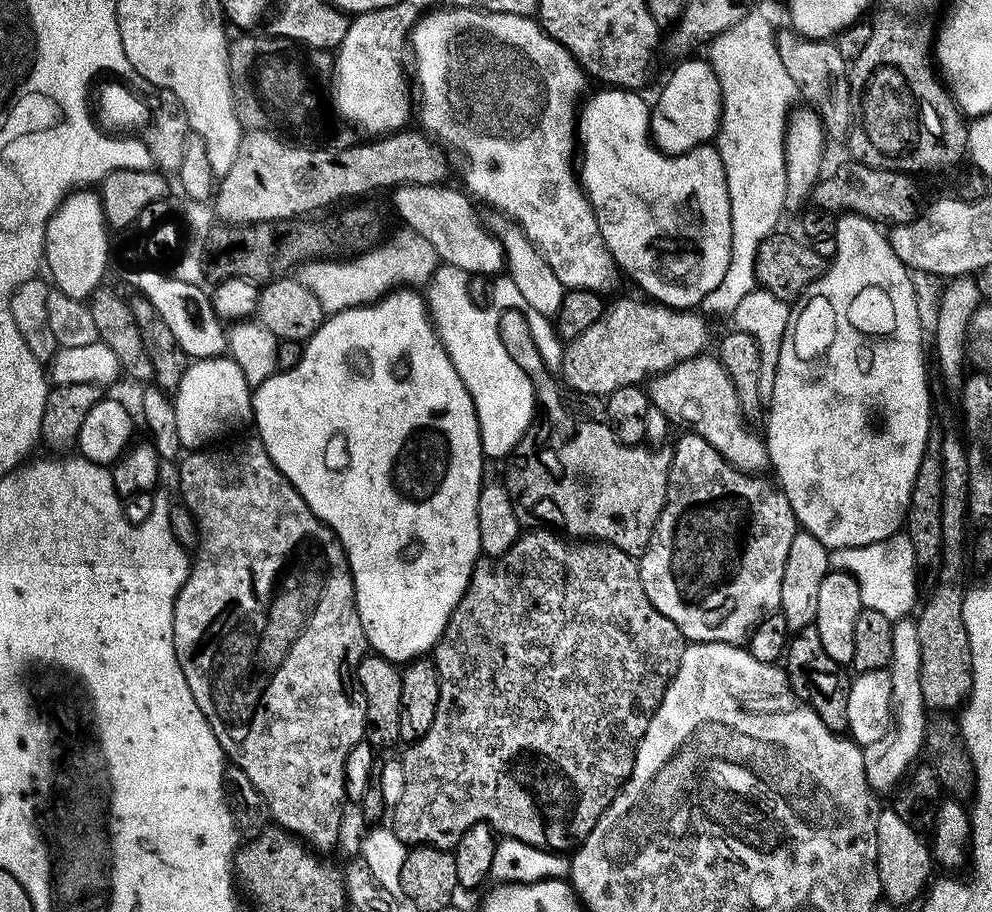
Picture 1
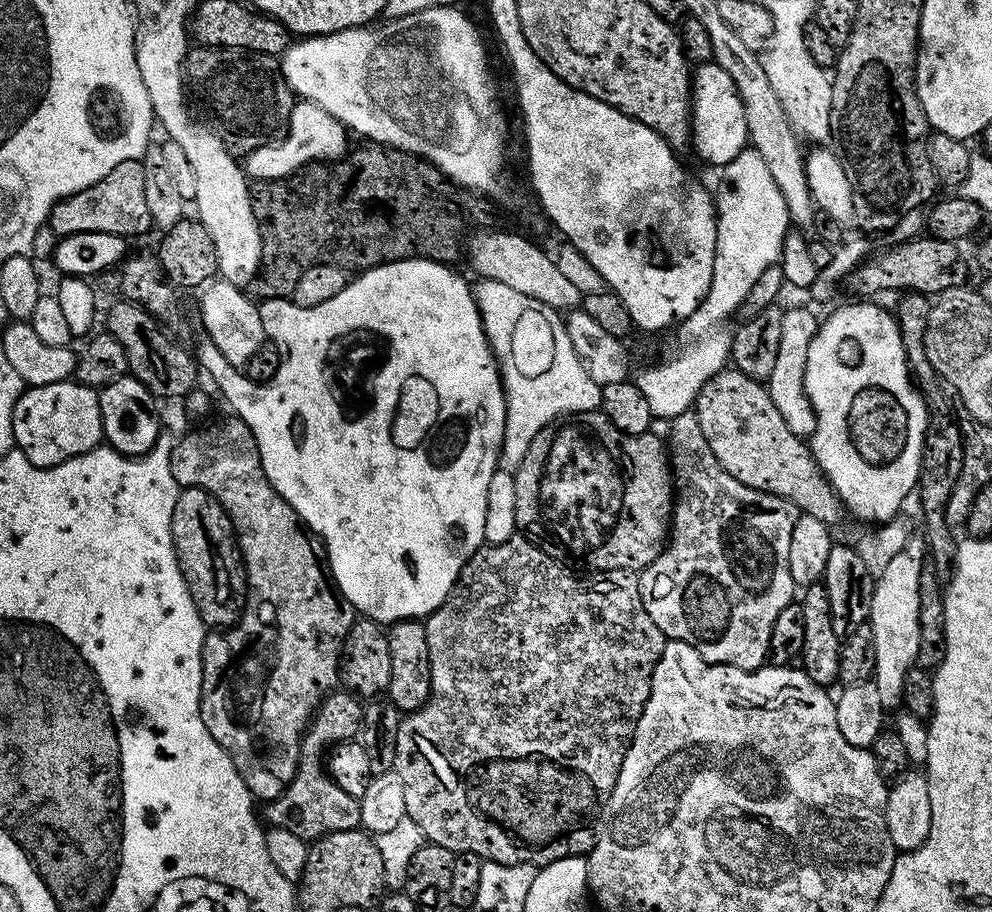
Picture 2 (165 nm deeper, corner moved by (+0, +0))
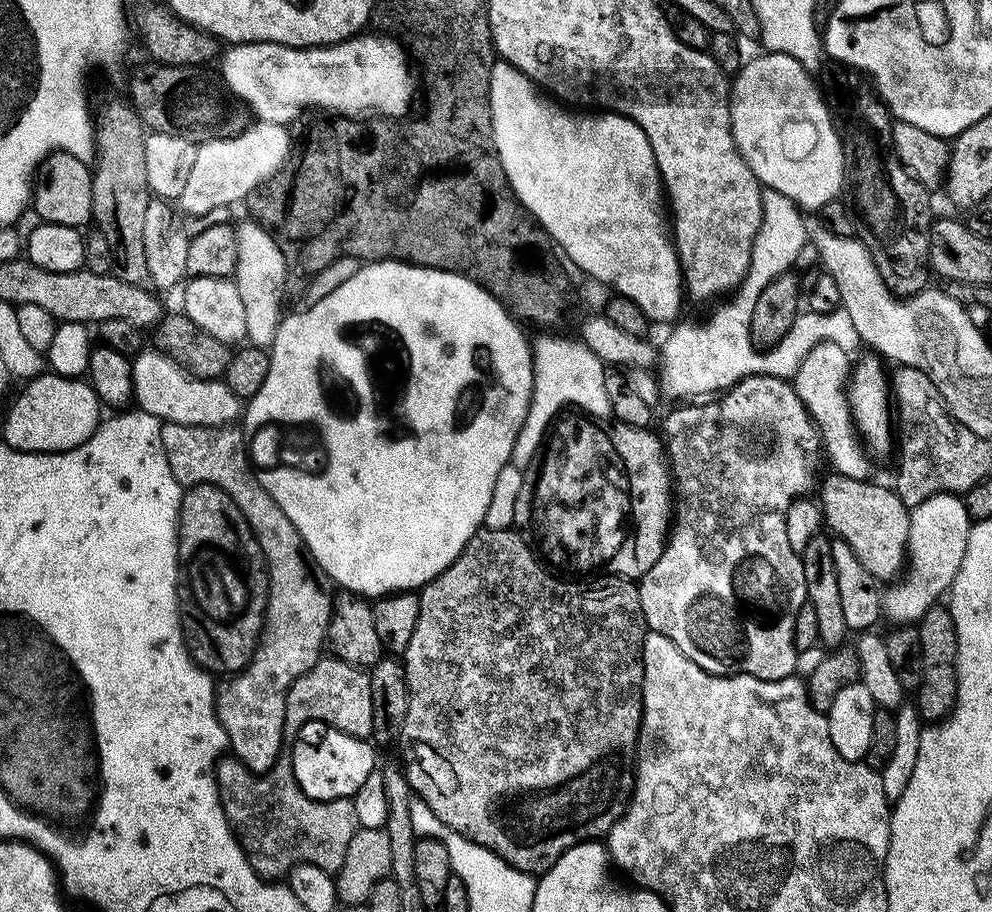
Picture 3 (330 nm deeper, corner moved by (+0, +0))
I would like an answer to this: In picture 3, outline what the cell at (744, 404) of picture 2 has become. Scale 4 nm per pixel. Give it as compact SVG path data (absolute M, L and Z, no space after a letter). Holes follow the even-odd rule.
M839 474L831 475L825 478L818 495L823 523L829 528L827 531L833 537L845 540L850 550L858 554L858 562L862 562L876 580L895 581L906 568L910 510L895 487L872 484L871 479L855 480Z

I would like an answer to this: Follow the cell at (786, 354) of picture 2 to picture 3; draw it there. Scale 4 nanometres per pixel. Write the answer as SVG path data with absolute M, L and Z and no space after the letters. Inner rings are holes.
M822 341L820 345L810 350L805 360L798 366L794 387L803 411L806 410L812 415L812 420L820 431L824 452L828 455L829 462L836 467L833 469L846 478L867 480L873 475L872 464L868 461L869 453L853 423L852 407L848 405L846 391L853 367L849 352L842 350L841 346L836 346L834 342Z

